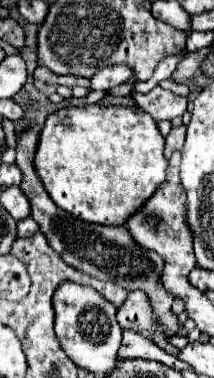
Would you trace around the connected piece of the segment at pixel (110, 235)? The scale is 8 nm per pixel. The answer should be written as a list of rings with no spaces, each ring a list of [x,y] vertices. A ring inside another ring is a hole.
[[[31,126],[27,128],[19,138],[17,138],[17,166],[23,172],[23,180],[21,180],[21,190],[27,194],[29,202],[31,202],[31,216],[35,218],[35,222],[41,226],[41,232],[47,236],[51,248],[73,268],[99,278],[99,280],[111,280],[119,286],[123,286],[127,292],[133,290],[141,290],[149,296],[153,310],[155,310],[155,320],[161,324],[161,334],[165,338],[171,338],[179,332],[181,322],[177,320],[177,316],[171,312],[171,304],[175,298],[171,298],[171,294],[167,294],[167,290],[163,288],[163,284],[159,282],[159,274],[163,272],[163,258],[159,258],[159,254],[155,254],[153,250],[141,250],[139,246],[135,246],[135,242],[131,240],[131,234],[127,228],[123,226],[101,226],[101,224],[89,224],[83,222],[71,214],[67,214],[65,210],[61,210],[47,194],[43,182],[39,180],[37,172],[35,172],[35,152],[37,152],[37,140],[39,140],[39,126]]]

